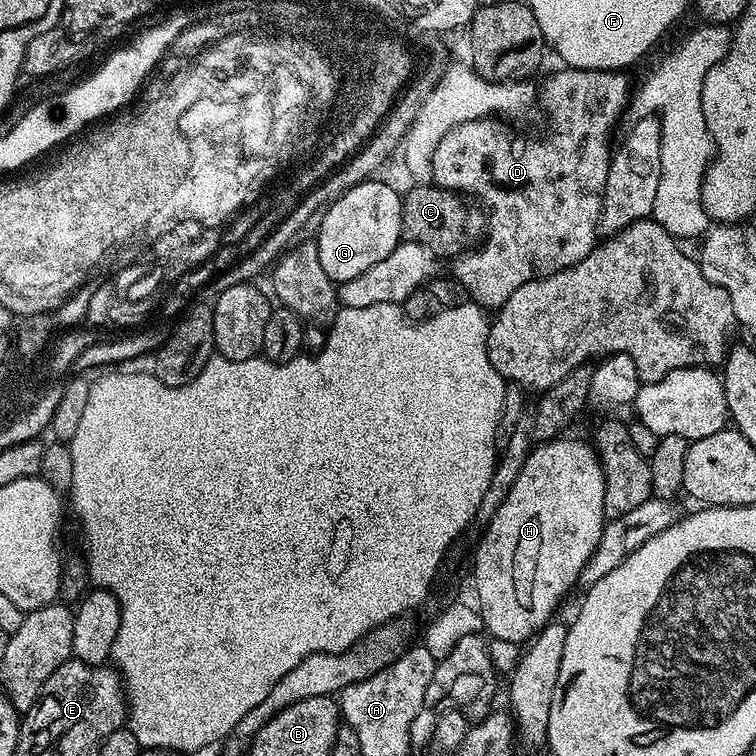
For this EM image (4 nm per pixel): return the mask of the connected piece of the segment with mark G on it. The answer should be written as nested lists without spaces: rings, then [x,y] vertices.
[[[367,178],[358,186],[346,190],[329,206],[329,210],[318,220],[320,229],[314,236],[318,246],[318,262],[333,282],[358,278],[362,270],[382,262],[386,254],[401,244],[402,237],[402,196],[378,178]]]

